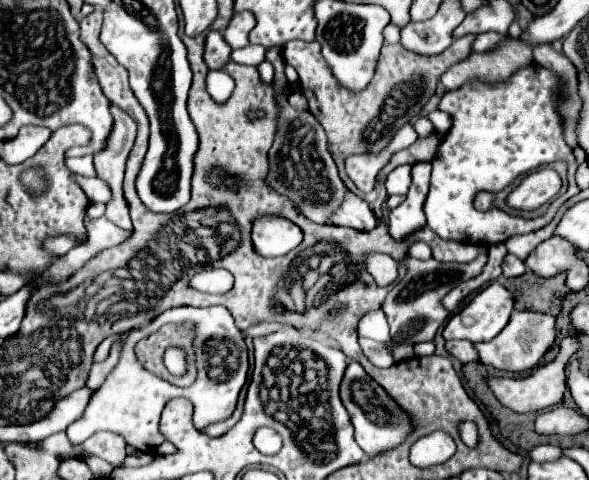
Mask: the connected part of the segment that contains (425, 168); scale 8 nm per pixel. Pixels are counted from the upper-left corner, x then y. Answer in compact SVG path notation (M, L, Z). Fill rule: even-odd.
M415 163L411 177L413 177L413 183L407 193L407 199L399 207L391 209L389 213L389 229L395 239L403 239L405 235L425 225L423 201L429 191L431 163Z

